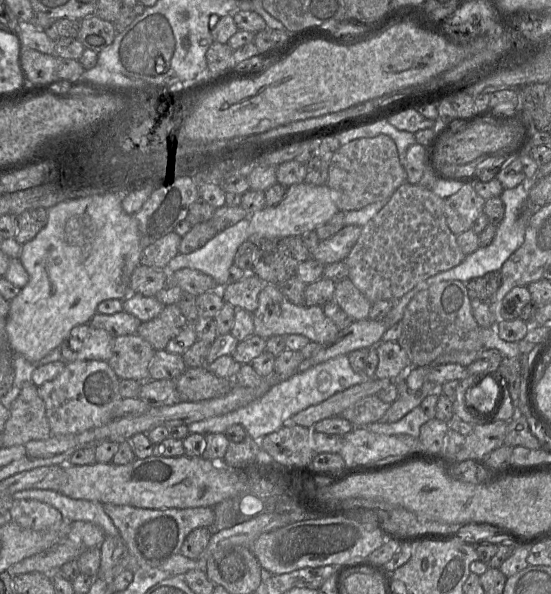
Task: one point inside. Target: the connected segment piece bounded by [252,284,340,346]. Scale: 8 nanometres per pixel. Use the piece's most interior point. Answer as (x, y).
(275, 315)

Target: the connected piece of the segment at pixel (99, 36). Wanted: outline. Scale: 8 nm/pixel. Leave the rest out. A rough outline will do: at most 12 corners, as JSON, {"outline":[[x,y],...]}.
{"outline":[[92,15],[80,21],[77,39],[100,52],[111,45],[117,27]]}

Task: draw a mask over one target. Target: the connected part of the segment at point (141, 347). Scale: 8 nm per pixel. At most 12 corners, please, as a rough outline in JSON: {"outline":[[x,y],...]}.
{"outline":[[137,333],[114,339],[120,379],[150,379],[156,350]]}

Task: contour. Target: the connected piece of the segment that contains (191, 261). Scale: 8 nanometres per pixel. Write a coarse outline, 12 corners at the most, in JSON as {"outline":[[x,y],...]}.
{"outline":[[249,218],[218,232],[203,247],[178,253],[169,273],[182,268],[230,282],[238,247],[250,236]]}

